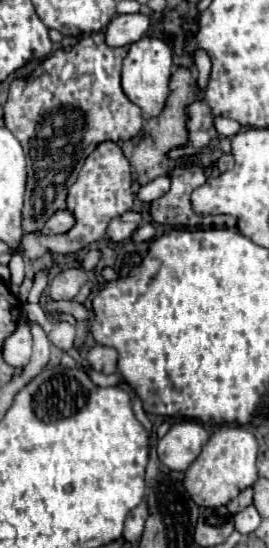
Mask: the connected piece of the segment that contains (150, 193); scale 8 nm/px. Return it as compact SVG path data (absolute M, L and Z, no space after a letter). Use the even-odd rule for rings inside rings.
M159 176L157 180L141 186L139 192L137 192L137 198L143 200L143 202L153 202L153 200L161 198L167 190L169 190L169 178L167 176Z

